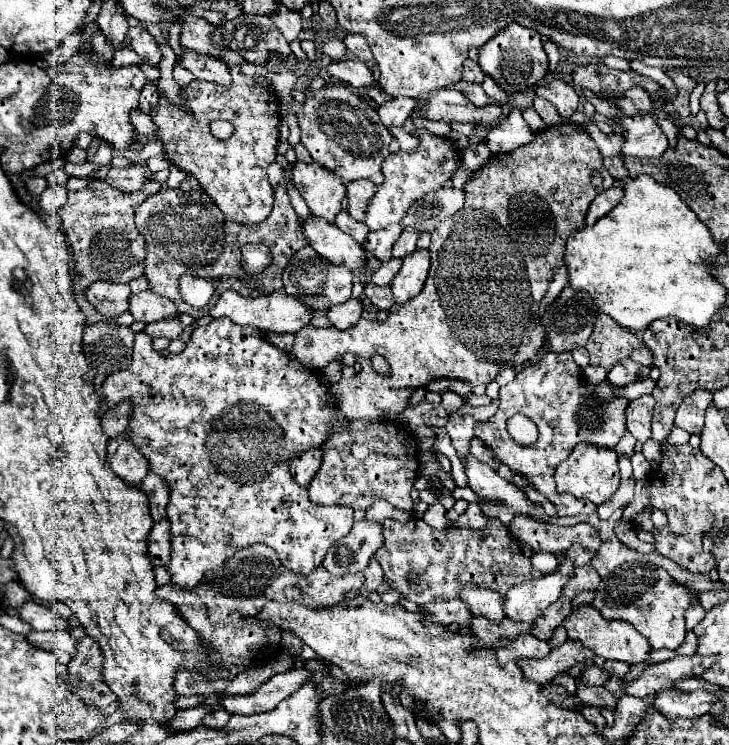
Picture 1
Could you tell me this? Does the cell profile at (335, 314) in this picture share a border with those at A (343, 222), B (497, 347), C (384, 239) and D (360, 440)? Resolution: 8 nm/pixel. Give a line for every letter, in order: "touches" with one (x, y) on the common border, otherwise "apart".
A: apart
B: touches (347, 327)
C: apart
D: apart

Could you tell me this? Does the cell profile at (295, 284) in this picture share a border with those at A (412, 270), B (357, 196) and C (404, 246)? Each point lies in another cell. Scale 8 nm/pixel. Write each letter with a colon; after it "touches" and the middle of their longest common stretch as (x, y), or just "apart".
A: apart
B: apart
C: apart

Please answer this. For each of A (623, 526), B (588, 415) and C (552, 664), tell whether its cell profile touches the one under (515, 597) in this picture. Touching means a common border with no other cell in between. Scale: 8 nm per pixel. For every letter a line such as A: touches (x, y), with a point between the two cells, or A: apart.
A: apart
B: apart
C: apart

